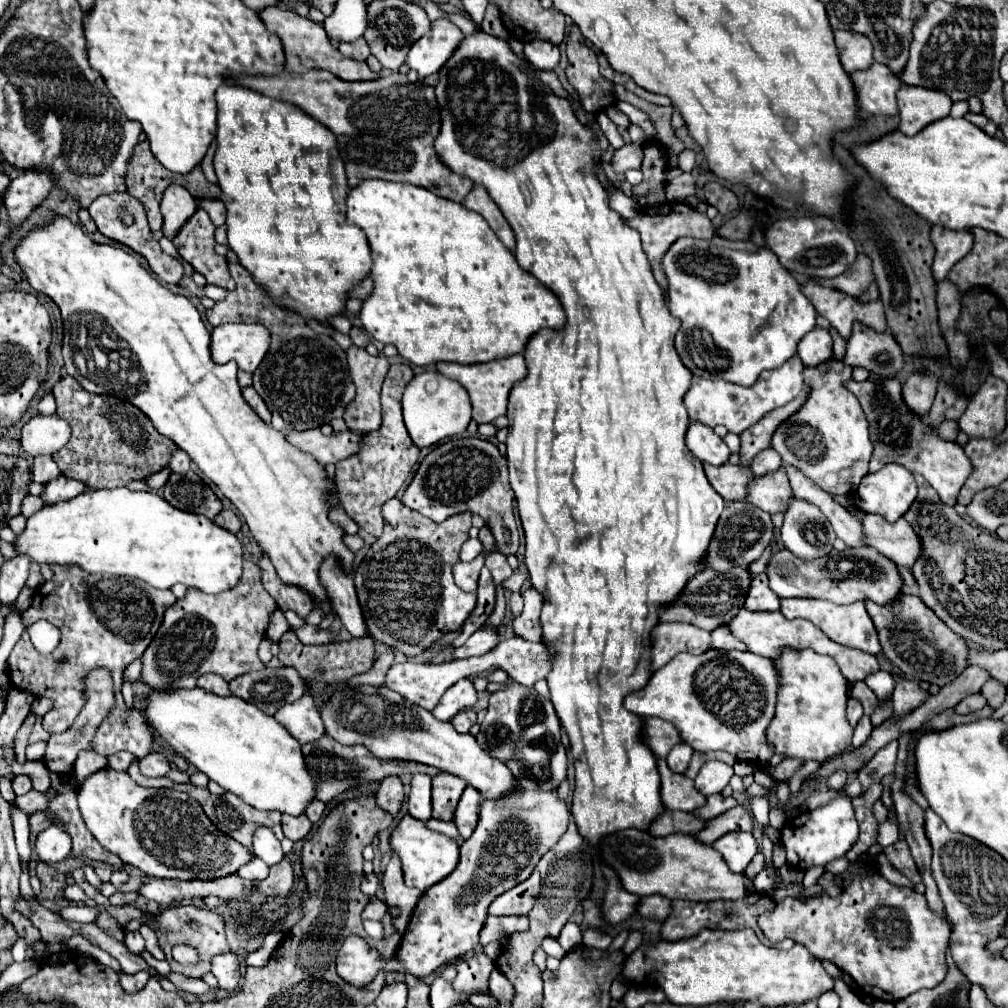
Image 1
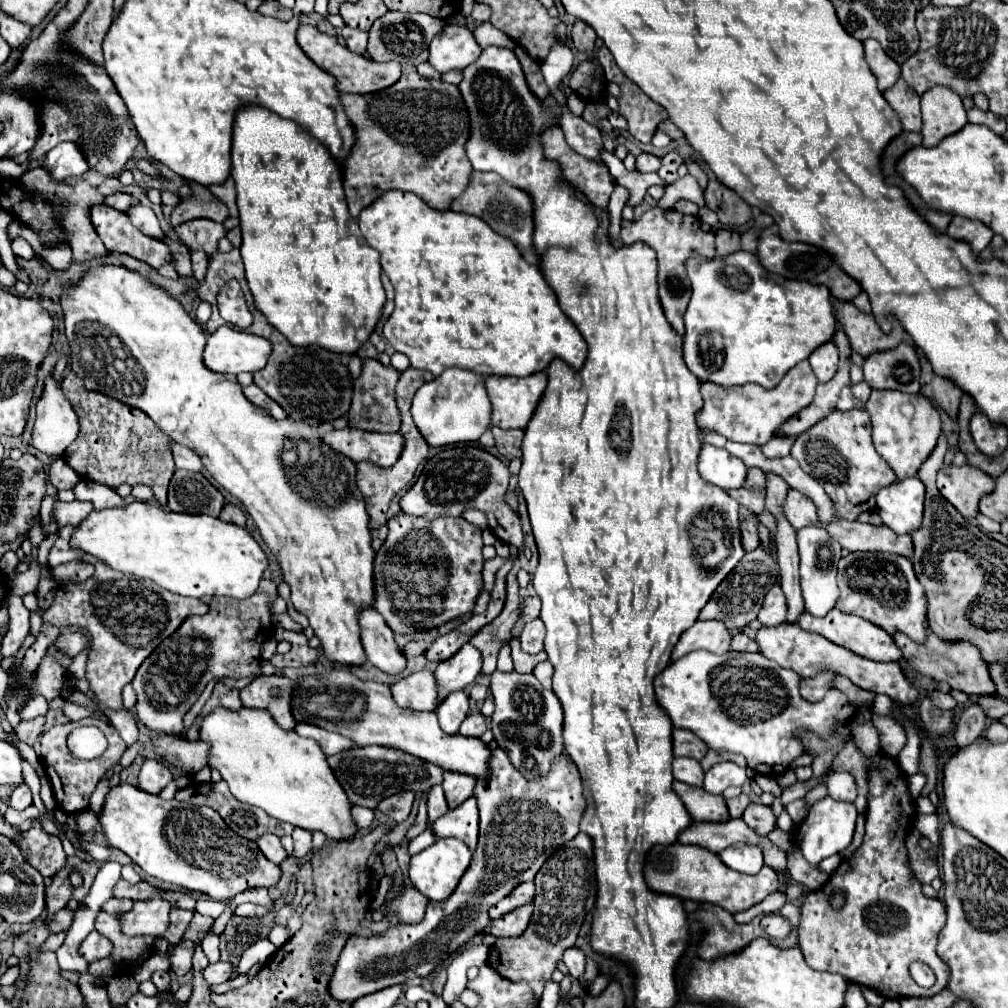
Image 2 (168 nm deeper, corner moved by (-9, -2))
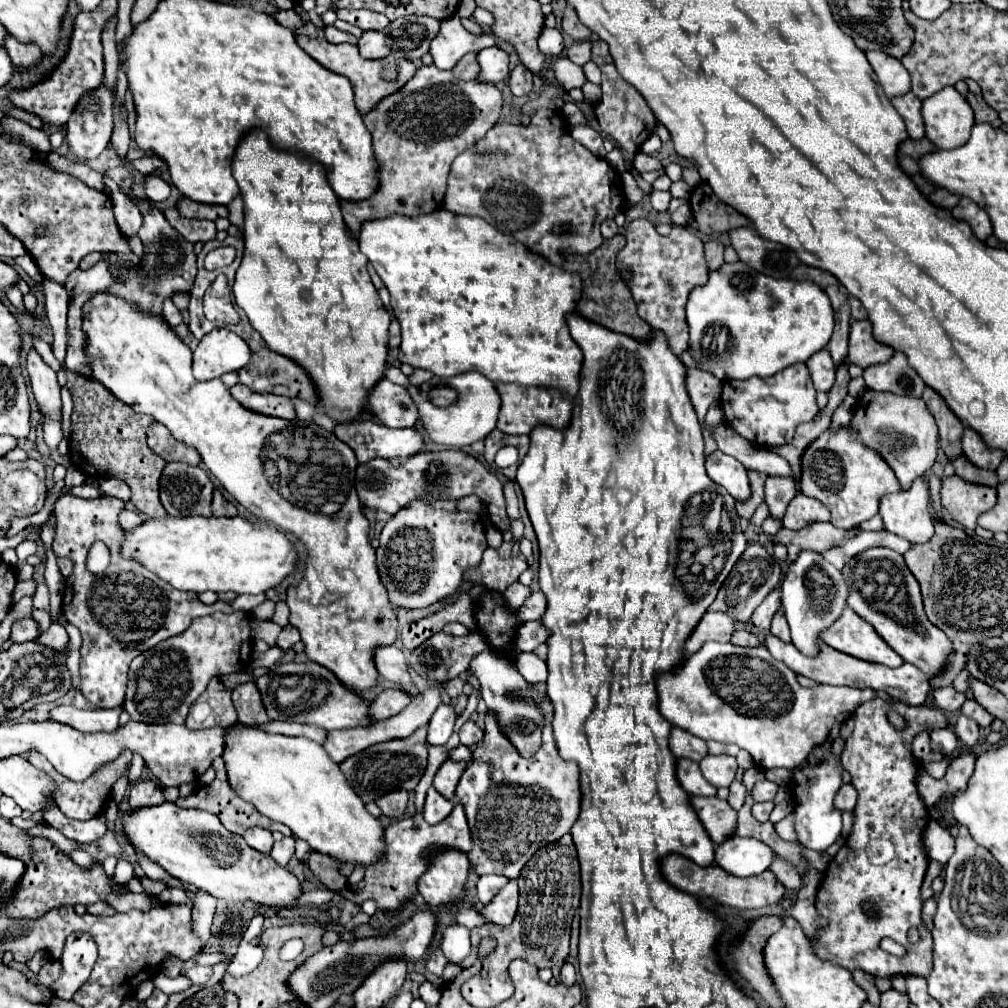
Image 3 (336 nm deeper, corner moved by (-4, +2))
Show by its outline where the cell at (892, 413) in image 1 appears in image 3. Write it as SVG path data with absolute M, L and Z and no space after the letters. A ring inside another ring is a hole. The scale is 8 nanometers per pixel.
M951 476L943 480L941 502L955 522L967 530L975 530L977 518L997 504L997 490L975 486L959 476Z

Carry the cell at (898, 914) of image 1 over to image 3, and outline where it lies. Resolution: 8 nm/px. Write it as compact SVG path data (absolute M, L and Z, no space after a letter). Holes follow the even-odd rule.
M881 698L863 702L853 712L853 720L855 720L855 730L845 742L845 750L841 754L841 764L851 774L851 778L853 778L851 784L859 792L859 808L855 808L853 830L851 830L847 842L841 846L837 856L831 860L831 864L825 872L825 878L817 890L817 912L821 916L827 916L829 924L827 924L827 928L821 928L817 932L817 938L811 946L813 946L813 950L817 950L819 958L841 964L851 972L855 968L861 968L873 976L883 976L883 978L893 978L897 974L927 976L931 970L933 940L921 920L921 908L923 908L921 884L923 884L927 864L929 864L929 856L923 846L923 832L929 822L929 812L917 792L919 762L913 756L911 744L919 732L947 728L949 720L947 720L945 712L939 710L935 704L907 706L905 702L899 702L899 700L881 700ZM889 710L895 710L907 718L909 726L903 732L895 730L889 724L889 720L887 720ZM911 928L919 930L917 944L907 942L907 932ZM883 938L893 938L895 942L903 944L907 948L907 956L893 956L893 954L881 950L879 942Z

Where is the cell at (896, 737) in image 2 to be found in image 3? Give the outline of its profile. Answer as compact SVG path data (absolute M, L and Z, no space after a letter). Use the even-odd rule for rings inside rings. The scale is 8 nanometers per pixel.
M923 731L914 738L912 750L915 758L921 763L937 762L945 757L941 753L932 751L928 731Z

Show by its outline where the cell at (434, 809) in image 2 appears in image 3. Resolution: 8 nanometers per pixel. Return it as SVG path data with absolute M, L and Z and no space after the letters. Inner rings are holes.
M435 788L427 790L427 800L425 800L425 808L423 808L423 818L429 824L437 824L441 820L445 820L453 810L453 802L447 800L445 796L441 796Z

